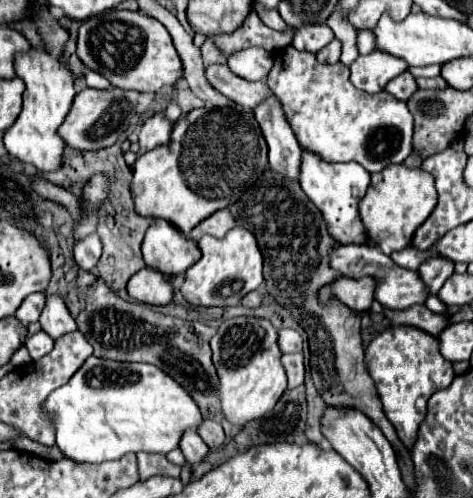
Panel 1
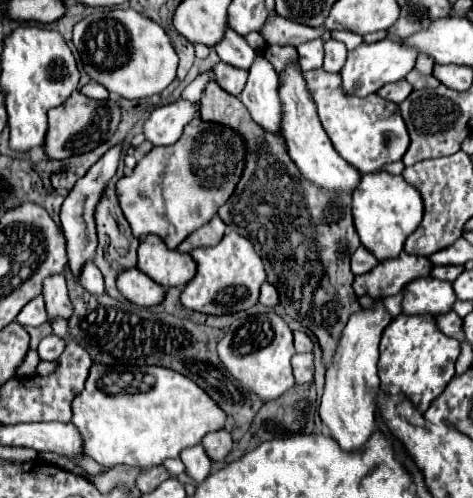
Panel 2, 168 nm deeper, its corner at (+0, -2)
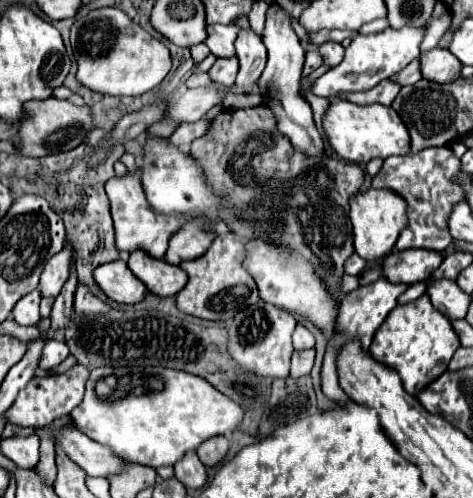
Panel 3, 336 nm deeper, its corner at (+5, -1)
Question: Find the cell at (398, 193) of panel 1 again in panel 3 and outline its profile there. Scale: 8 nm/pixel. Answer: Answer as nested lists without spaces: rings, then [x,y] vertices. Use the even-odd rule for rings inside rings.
[[[369,189],[365,193],[359,193],[357,197],[351,197],[349,217],[351,217],[351,223],[353,223],[355,253],[359,257],[363,257],[365,261],[375,261],[375,259],[385,257],[393,249],[401,229],[407,225],[407,205],[393,191]]]

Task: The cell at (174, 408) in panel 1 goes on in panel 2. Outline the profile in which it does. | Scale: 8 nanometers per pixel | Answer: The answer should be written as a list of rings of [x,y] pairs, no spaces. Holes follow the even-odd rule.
[[[92,364],[84,390],[72,400],[72,424],[82,436],[82,450],[104,468],[116,464],[158,466],[166,458],[178,458],[182,448],[198,444],[208,432],[224,426],[226,414],[218,410],[216,402],[210,402],[202,388],[170,368],[146,366],[150,388],[136,394],[104,392],[100,388],[104,368]]]

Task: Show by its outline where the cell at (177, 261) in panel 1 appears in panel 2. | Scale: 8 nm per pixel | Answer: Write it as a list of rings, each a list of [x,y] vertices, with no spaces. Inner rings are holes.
[[[148,234],[138,248],[138,270],[148,274],[160,286],[184,286],[196,274],[196,262],[190,254],[170,250],[162,238]]]

